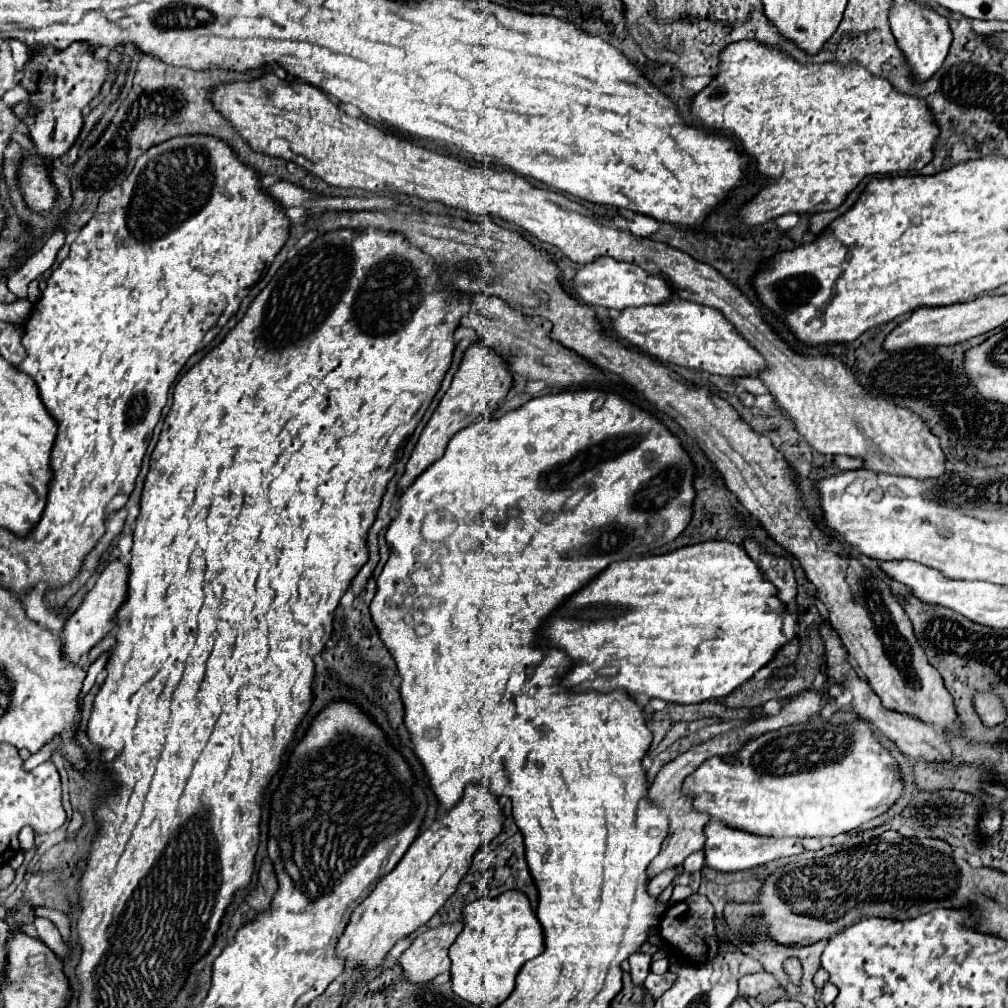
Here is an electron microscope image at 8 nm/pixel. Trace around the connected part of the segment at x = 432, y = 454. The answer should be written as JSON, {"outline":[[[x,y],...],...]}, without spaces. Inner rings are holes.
{"outline":[[[475,341],[465,357],[463,357],[463,363],[459,367],[459,371],[455,373],[453,377],[453,383],[451,387],[447,389],[445,397],[441,399],[439,407],[435,409],[435,413],[431,415],[429,423],[425,425],[413,453],[411,453],[411,459],[407,461],[407,467],[405,467],[405,473],[401,475],[399,483],[397,483],[397,495],[401,495],[415,479],[419,473],[423,473],[431,463],[435,463],[437,459],[443,457],[445,453],[445,447],[449,443],[449,439],[461,431],[463,427],[475,423],[481,415],[491,415],[495,405],[509,393],[511,389],[511,371],[507,369],[507,363],[505,363],[505,357],[487,349],[481,341]]]}

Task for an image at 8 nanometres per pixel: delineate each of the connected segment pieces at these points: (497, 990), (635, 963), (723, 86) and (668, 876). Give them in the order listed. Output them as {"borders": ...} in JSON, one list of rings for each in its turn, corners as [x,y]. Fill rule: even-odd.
{"borders":[[[[507,891],[497,899],[477,899],[465,907],[463,931],[449,949],[451,989],[465,1001],[481,1007],[501,1005],[515,987],[519,969],[545,951],[543,927],[523,893]]],[[[637,951],[635,955],[629,957],[629,965],[631,965],[631,981],[633,981],[633,985],[641,987],[643,981],[645,981],[645,977],[647,977],[647,973],[649,973],[651,957],[645,955],[645,953],[641,953],[641,951]]],[[[739,41],[733,43],[731,47],[727,47],[727,51],[723,51],[723,59],[721,59],[721,67],[719,73],[713,77],[713,81],[693,99],[691,103],[691,113],[703,121],[703,125],[717,129],[717,131],[729,131],[735,137],[741,139],[745,151],[757,159],[757,171],[763,173],[767,177],[765,187],[759,189],[759,193],[753,197],[753,201],[749,201],[741,211],[739,217],[743,223],[747,225],[759,225],[765,221],[771,221],[775,217],[787,215],[787,213],[819,213],[819,211],[833,211],[837,207],[843,205],[843,201],[847,199],[847,195],[863,181],[863,177],[867,175],[877,175],[877,173],[897,173],[897,171],[913,171],[913,169],[923,169],[931,159],[933,159],[933,147],[935,147],[935,139],[939,137],[939,125],[937,121],[931,117],[931,107],[925,99],[915,97],[915,95],[907,95],[907,93],[899,93],[887,79],[883,77],[875,77],[873,73],[869,73],[865,67],[861,67],[857,61],[849,61],[847,65],[841,63],[815,63],[815,65],[801,65],[797,63],[793,57],[785,55],[783,51],[775,49],[775,47],[767,47],[759,41]]],[[[667,869],[667,871],[659,873],[659,875],[655,875],[655,877],[649,881],[649,893],[657,897],[657,895],[673,881],[675,875],[677,875],[677,869]]]]}

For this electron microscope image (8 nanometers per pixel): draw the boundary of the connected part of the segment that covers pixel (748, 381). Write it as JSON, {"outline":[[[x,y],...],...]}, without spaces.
{"outline":[[[737,377],[733,380],[736,385],[743,385],[745,390],[753,395],[769,395],[769,389],[763,385],[763,381],[758,377]]]}

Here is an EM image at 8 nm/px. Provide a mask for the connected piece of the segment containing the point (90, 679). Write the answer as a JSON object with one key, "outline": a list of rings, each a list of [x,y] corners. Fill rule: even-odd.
{"outline":[[[106,651],[94,663],[92,663],[89,666],[81,690],[81,695],[80,695],[81,700],[84,699],[84,697],[88,694],[92,686],[95,684],[97,675],[105,668],[109,656],[110,656],[110,651]]]}

